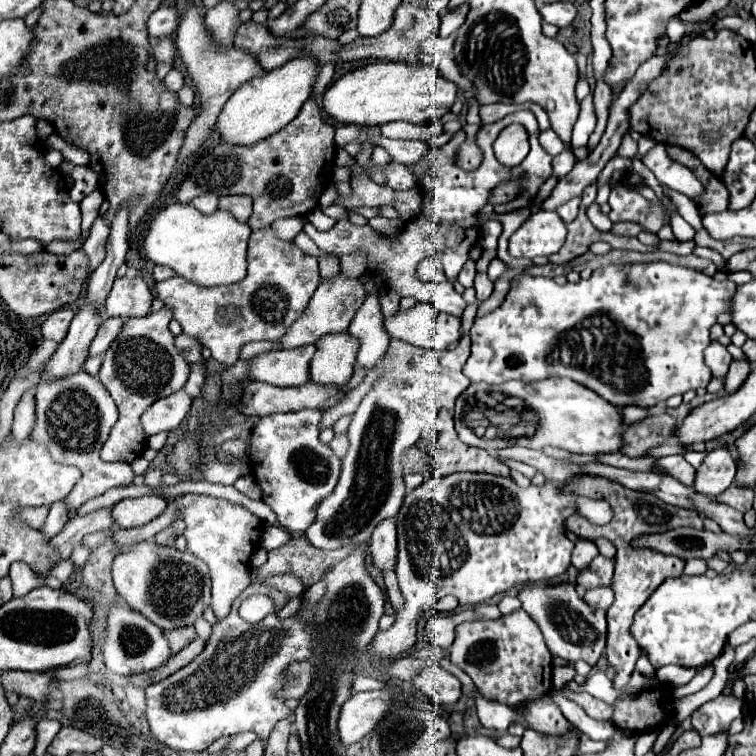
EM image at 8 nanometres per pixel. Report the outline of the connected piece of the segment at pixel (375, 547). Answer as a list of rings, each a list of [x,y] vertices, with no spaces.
[[[391,518],[381,522],[375,528],[375,532],[371,536],[369,552],[371,552],[373,566],[379,568],[381,572],[387,572],[387,570],[395,568],[395,562],[397,562],[397,538],[395,538],[395,522]]]

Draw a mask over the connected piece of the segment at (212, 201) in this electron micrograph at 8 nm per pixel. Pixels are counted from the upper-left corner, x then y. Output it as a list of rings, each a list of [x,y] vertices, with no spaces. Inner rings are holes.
[[[203,194],[203,196],[197,196],[193,198],[191,202],[199,212],[203,214],[213,214],[217,210],[217,204],[219,204],[219,198],[213,196],[213,194]]]

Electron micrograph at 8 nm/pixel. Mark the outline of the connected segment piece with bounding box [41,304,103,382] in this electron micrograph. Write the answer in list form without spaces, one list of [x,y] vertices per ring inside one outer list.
[[[87,304],[81,306],[81,312],[75,314],[65,340],[57,346],[51,358],[43,362],[41,380],[53,382],[53,380],[77,374],[87,360],[89,346],[93,342],[93,336],[101,320],[103,316],[97,316],[93,308],[89,308]]]

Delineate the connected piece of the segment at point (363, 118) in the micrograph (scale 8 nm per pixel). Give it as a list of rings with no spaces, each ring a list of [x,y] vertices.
[[[373,62],[353,72],[347,72],[337,82],[333,82],[327,92],[323,94],[323,112],[335,124],[357,124],[357,126],[381,126],[387,122],[411,122],[411,124],[425,124],[445,116],[455,100],[457,86],[445,82],[437,68],[425,64],[403,64],[403,62]]]

